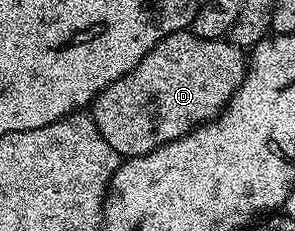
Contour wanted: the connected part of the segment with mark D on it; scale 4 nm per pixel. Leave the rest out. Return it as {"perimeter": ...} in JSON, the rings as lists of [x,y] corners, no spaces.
{"perimeter":[[[181,29],[178,33],[167,35],[141,62],[123,79],[115,79],[100,95],[94,99],[91,106],[91,116],[95,127],[99,127],[99,135],[111,143],[118,158],[145,157],[151,151],[187,135],[193,129],[220,117],[225,104],[235,95],[239,83],[243,83],[247,68],[247,53],[237,45],[232,45],[227,39],[199,39],[189,29]]]}

